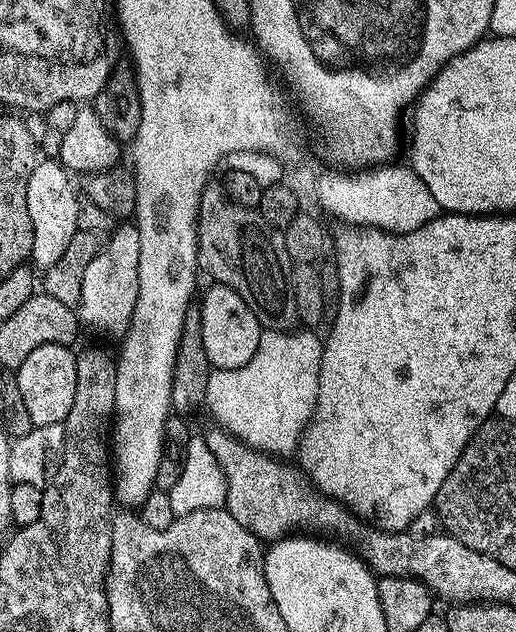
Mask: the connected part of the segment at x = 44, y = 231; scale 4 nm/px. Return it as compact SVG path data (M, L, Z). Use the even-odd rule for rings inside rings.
M56 159L37 160L26 187L26 207L30 207L30 223L34 227L34 247L30 258L37 270L43 271L58 263L66 251L70 239L75 235L78 219L78 189L72 186L73 178ZM77 193L77 197L76 197Z

